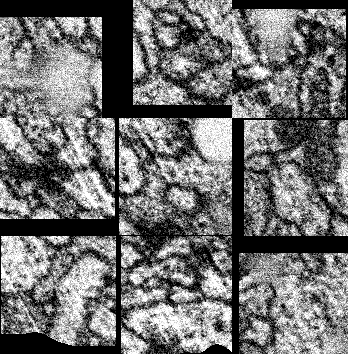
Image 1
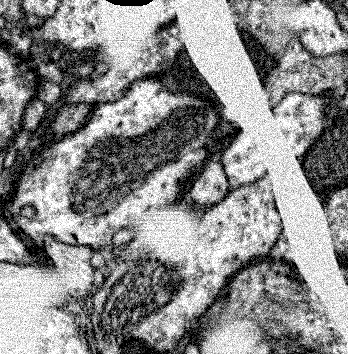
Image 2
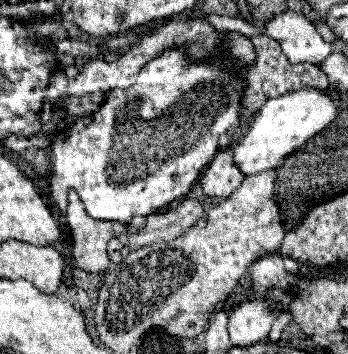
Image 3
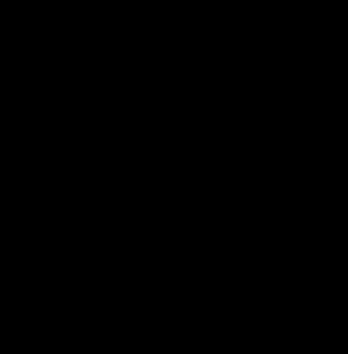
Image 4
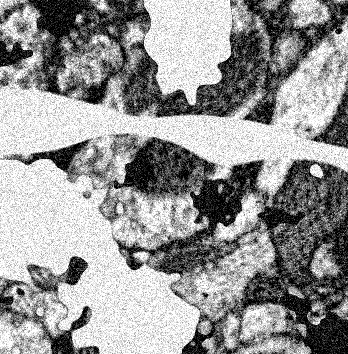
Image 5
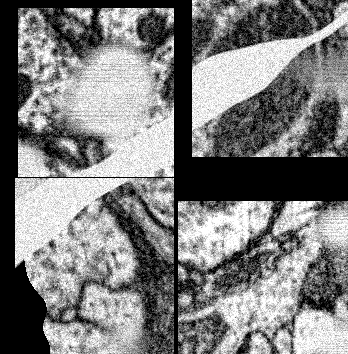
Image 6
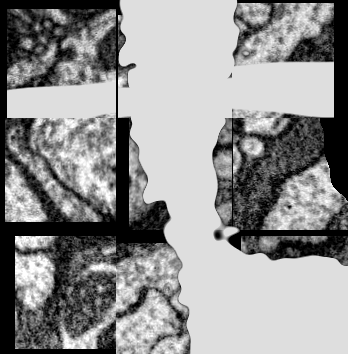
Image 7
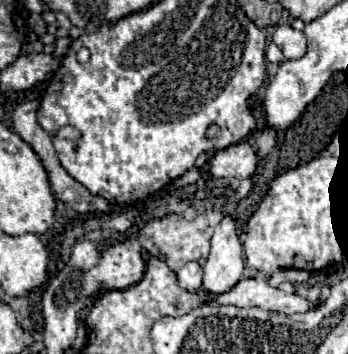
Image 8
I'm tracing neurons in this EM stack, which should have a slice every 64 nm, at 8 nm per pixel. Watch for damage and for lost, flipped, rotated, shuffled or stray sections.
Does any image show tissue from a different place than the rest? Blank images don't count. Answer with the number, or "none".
1

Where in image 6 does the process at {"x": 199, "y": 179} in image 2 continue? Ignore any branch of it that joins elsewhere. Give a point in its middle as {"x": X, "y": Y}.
{"x": 303, "y": 205}

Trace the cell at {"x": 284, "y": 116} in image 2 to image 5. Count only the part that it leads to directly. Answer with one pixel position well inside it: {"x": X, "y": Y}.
{"x": 302, "y": 109}

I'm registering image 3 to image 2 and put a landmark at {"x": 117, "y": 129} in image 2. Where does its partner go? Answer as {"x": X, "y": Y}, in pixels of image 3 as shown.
{"x": 134, "y": 114}

